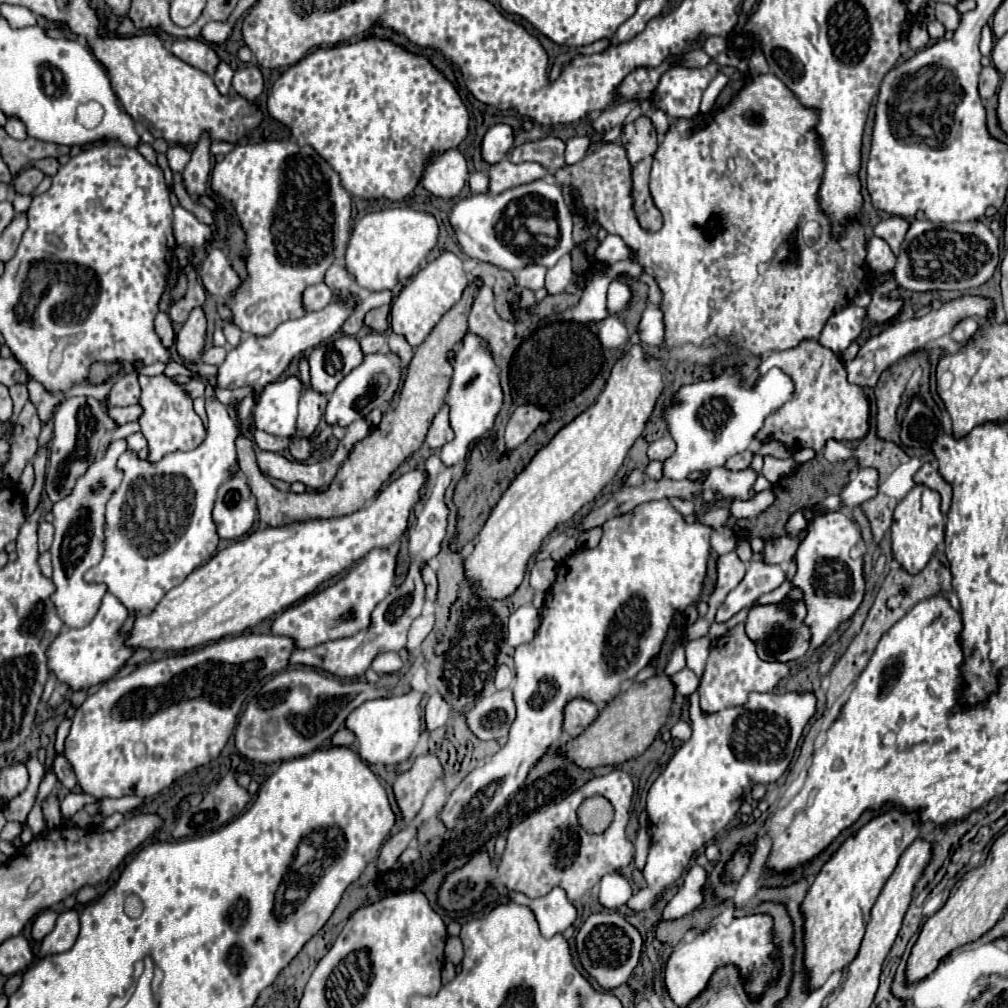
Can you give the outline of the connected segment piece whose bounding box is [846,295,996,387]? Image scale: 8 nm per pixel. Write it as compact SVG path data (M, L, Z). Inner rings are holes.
M962 295L962 297L958 297L958 299L948 301L948 303L942 305L940 309L934 309L932 313L928 313L928 315L924 315L924 317L920 317L920 319L908 319L908 321L904 321L904 323L890 325L890 327L886 327L880 335L872 337L868 343L864 343L854 361L846 363L848 381L854 383L854 385L860 385L860 387L874 387L876 381L878 381L878 377L880 377L880 373L882 373L884 369L888 369L888 365L898 363L904 355L912 353L914 349L924 347L928 341L938 339L938 337L942 337L944 333L950 333L952 327L954 327L958 321L962 321L964 317L978 317L980 321L986 321L986 319L988 319L988 311L994 311L994 313L996 313L996 303L994 303L994 299L978 297L978 295ZM866 361L872 361L872 363L876 365L876 373L874 373L872 377L868 377L868 379L862 375L862 365L864 365Z

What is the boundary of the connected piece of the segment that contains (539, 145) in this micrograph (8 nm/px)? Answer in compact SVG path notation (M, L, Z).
M548 137L548 139L536 141L536 143L520 145L520 147L512 149L510 161L512 163L534 161L534 163L544 165L544 169L548 169L548 173L554 173L556 169L560 169L564 165L564 141Z

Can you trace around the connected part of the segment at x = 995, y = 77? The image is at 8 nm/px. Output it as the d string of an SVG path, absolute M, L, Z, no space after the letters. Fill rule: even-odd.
M994 65L984 67L982 73L980 73L980 85L978 85L980 87L980 97L990 99L996 93L998 83L1000 83L1000 75L998 75L996 67Z

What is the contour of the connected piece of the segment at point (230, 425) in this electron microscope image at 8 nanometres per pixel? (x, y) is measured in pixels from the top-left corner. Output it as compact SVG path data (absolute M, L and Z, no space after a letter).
M218 399L206 401L206 415L208 415L208 435L206 435L206 439L204 439L196 449L192 449L192 451L170 453L170 455L166 455L162 461L156 461L156 463L152 463L152 461L148 461L148 459L140 459L136 451L128 451L128 453L122 453L120 459L118 459L118 463L116 463L116 467L124 473L124 479L122 479L122 485L116 489L116 493L112 493L112 497L110 497L110 501L108 501L108 505L106 505L106 515L104 515L104 517L106 517L106 521L104 521L104 535L106 535L106 539L104 539L104 557L102 557L102 561L100 561L96 567L92 567L92 569L84 575L84 581L86 581L86 583L104 583L104 585L108 587L108 591L110 591L114 597L118 597L118 599L122 601L122 605L124 605L130 613L134 613L133 616L129 616L124 622L122 626L122 632L124 633L132 629L138 615L148 615L148 613L152 613L152 609L156 609L156 605L160 603L160 599L162 599L172 587L180 585L196 567L200 567L202 563L206 563L206 561L212 557L212 553L216 551L216 547L218 547L220 537L218 537L218 533L216 533L216 521L212 519L212 507L214 507L214 501L216 501L216 491L218 491L218 487L220 487L226 479L232 477L232 473L230 473L230 471L232 471L232 465L236 465L236 461L238 461L238 459L236 459L238 425L232 421L232 417L228 415L226 407L224 407Z

